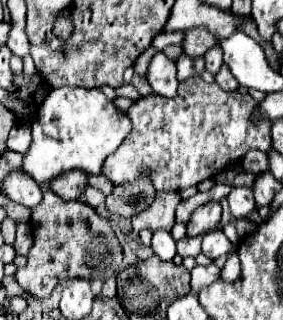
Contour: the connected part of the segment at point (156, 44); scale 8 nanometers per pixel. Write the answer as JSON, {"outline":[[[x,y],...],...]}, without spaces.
{"outline":[[[181,31],[179,33],[159,33],[153,41],[151,41],[151,47],[155,49],[155,51],[163,51],[167,45],[171,45],[171,43],[177,43],[177,45],[181,45]]]}

